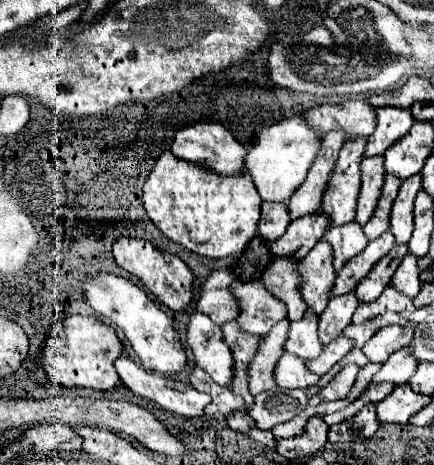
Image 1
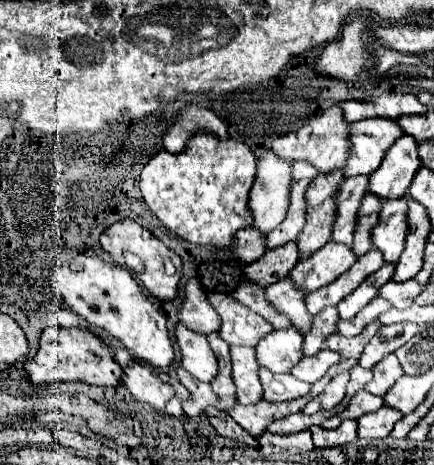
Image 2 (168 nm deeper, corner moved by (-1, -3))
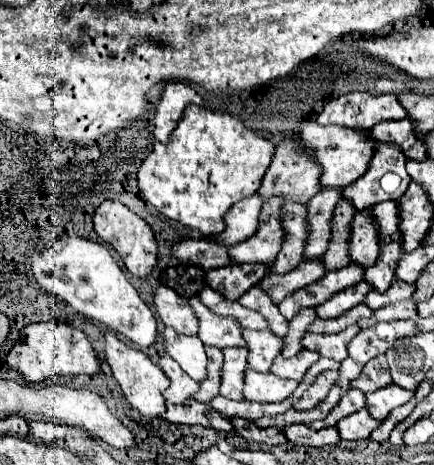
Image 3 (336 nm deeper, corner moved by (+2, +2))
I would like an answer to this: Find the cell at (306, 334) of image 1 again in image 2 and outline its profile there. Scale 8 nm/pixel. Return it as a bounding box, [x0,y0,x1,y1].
[256,327,304,373]

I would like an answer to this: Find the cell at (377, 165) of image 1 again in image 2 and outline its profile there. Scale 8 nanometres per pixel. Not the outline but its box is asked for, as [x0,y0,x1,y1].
[332,175,368,243]

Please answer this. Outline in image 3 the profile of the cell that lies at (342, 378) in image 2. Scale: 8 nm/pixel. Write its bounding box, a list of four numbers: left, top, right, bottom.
[293,370,337,410]

